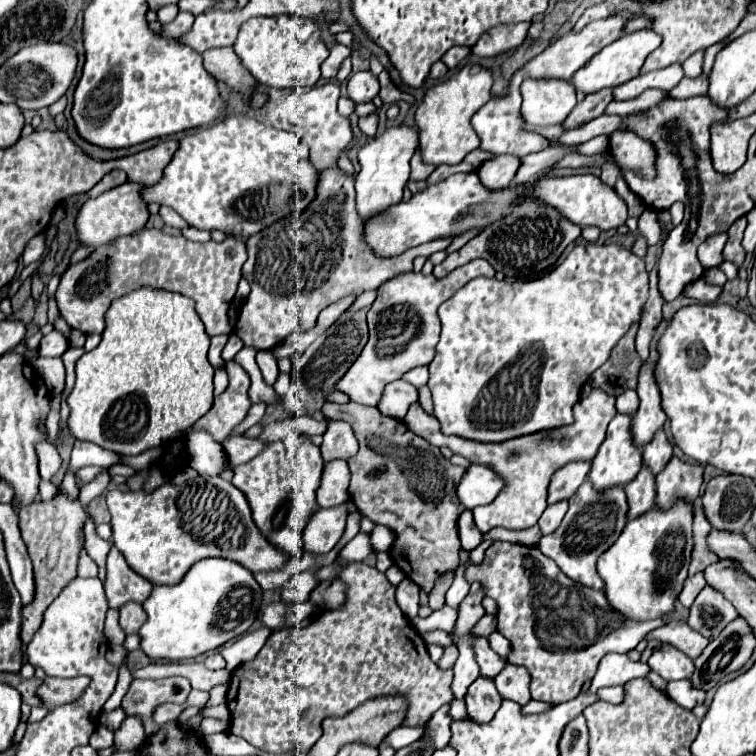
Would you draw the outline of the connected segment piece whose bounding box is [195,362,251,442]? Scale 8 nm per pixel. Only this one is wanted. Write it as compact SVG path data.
M227 362L229 386L227 390L215 398L213 408L195 424L195 428L207 430L217 442L229 438L231 430L243 422L247 410L251 408L247 390L249 390L249 374L237 364Z

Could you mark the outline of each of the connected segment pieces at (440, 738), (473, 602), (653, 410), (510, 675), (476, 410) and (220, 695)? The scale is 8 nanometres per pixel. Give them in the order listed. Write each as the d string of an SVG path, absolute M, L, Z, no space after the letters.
M449 704L443 706L443 708L439 708L433 714L433 718L427 724L427 728L425 728L425 736L433 742L435 748L443 748L445 744L449 744L449 738L451 738L451 722L453 722L453 718L449 714L449 708L451 708Z
M479 588L475 594L469 594L463 604L459 606L459 618L457 618L457 628L455 628L455 634L459 636L471 636L471 628L475 624L475 620L479 620L485 610L481 606L481 600L483 600L483 588Z
M639 372L637 394L641 398L641 404L633 416L631 432L635 444L643 448L651 440L655 430L659 430L667 420L667 414L661 406L659 388L655 384L655 372Z
M507 664L503 672L495 678L495 686L503 698L515 700L519 706L525 706L531 700L529 672L523 666Z
M591 242L575 246L561 266L557 266L553 272L545 274L543 278L537 278L531 282L501 282L495 278L475 278L467 282L463 288L459 288L449 300L445 300L439 306L439 318L441 318L443 330L441 330L441 340L437 344L437 356L429 364L429 388L433 394L435 418L441 422L441 432L489 444L489 442L503 442L503 440L519 438L531 432L555 430L555 428L571 424L573 422L571 410L577 402L577 394L581 392L587 378L609 358L611 348L629 330L629 326L641 320L641 308L647 302L647 296L649 296L649 280L647 280L645 262L641 258L637 258L631 250L623 246L615 246L615 244L599 246Z
M215 686L215 688L209 692L209 700L207 700L205 708L223 704L223 702L225 702L225 696L227 696L227 688L225 688L225 686Z

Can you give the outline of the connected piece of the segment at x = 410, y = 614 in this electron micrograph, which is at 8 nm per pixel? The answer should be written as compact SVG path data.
M403 580L397 586L397 604L405 612L409 620L417 616L417 606L419 606L419 586L413 584L411 580Z

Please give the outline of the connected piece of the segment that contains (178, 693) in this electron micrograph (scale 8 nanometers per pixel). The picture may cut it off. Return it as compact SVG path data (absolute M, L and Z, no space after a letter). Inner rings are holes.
M163 678L163 680L133 680L127 694L121 700L121 708L125 716L137 716L143 722L145 736L153 736L159 730L159 724L151 720L153 710L165 702L183 704L187 694L191 692L191 684L187 678Z

